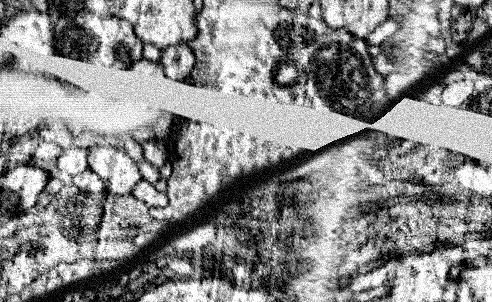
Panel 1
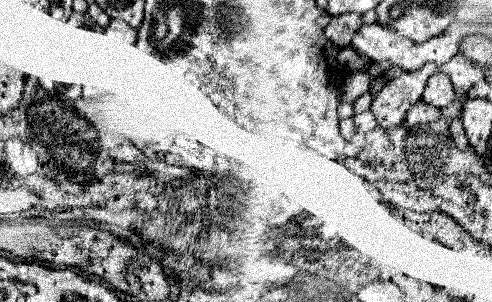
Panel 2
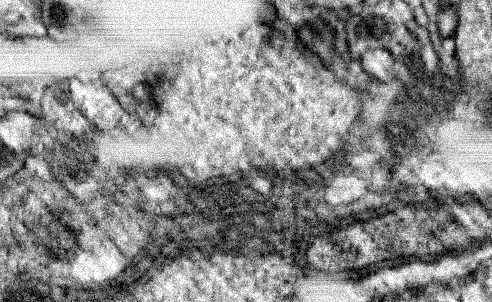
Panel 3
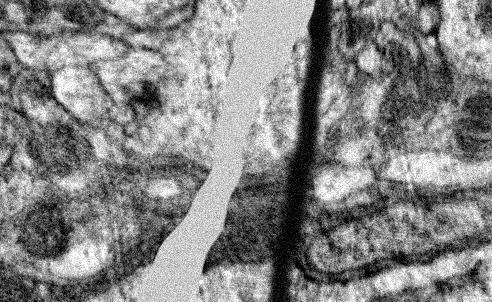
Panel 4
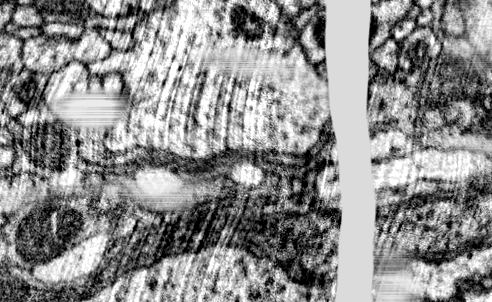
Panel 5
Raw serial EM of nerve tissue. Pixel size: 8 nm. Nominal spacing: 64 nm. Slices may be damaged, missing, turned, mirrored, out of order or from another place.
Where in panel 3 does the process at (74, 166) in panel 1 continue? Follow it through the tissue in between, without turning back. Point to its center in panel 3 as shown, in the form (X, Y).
(57, 102)

